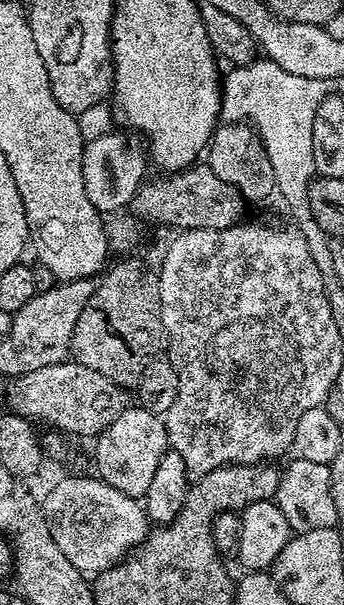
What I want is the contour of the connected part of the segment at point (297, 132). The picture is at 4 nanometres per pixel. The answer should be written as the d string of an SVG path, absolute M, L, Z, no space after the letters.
M248 65L227 71L220 90L221 118L228 123L251 123L266 147L276 181L288 181L292 169L296 169L296 153L300 153L300 145L311 141L312 120L321 97L326 93L325 82L308 85L305 77L292 81L292 75L286 71L276 73L276 69L252 69Z

